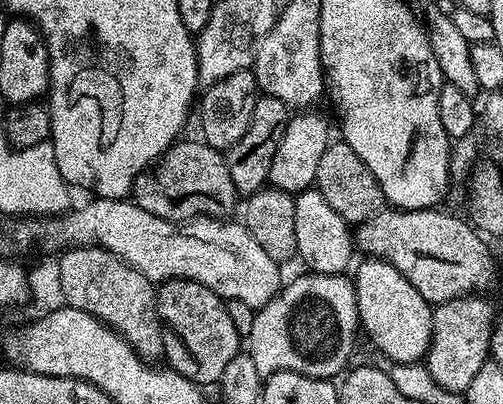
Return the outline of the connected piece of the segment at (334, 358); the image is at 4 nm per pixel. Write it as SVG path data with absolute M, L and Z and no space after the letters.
M304 271L302 273L301 277L294 278L289 285L287 282L287 284L281 288L280 292L277 293L276 297L274 299L270 299L270 303L266 303L261 307L261 309L255 310L253 330L250 331L246 337L246 351L254 359L254 367L258 367L261 378L267 379L271 373L294 371L298 375L306 375L307 377L336 379L349 368L350 363L348 363L348 360L352 357L352 348L356 345L356 333L358 337L358 326L360 325L360 316L358 315L358 307L356 306L355 284L353 284L353 282L344 275L336 276L334 274L318 274L309 271Z

